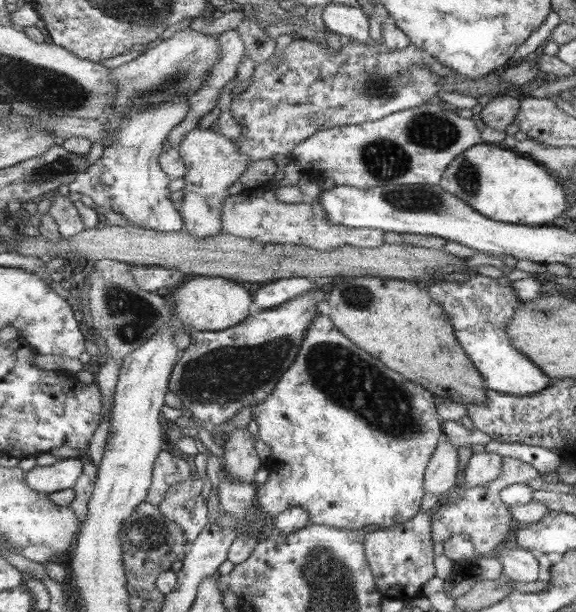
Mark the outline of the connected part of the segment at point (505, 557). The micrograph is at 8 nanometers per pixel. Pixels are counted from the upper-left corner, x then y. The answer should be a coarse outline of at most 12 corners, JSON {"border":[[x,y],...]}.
{"border":[[511,541],[494,555],[503,577],[523,583],[539,580],[538,553]]}

